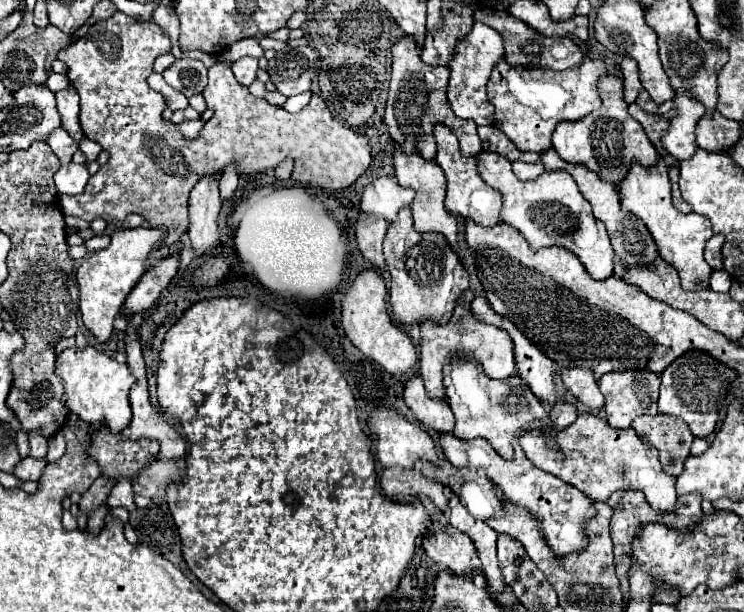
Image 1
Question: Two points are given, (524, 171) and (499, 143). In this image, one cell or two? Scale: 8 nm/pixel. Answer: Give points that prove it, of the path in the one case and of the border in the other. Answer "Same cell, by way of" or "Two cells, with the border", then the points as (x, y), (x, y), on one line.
Two cells, with the border (512, 164), (517, 161), (532, 164), (541, 162)

